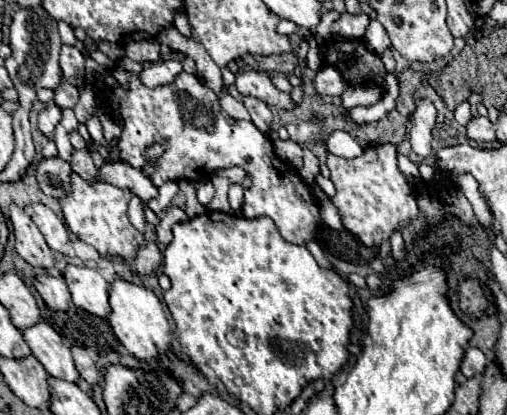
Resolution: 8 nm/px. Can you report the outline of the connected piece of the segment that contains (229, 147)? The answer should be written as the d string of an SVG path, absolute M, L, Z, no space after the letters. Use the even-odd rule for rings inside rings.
M113 66L109 72L117 80L117 86L111 90L97 90L95 102L105 104L121 124L123 132L117 140L117 150L125 164L139 172L143 172L145 164L151 164L153 174L149 180L157 188L167 180L201 182L201 178L209 180L209 176L219 168L243 166L253 180L251 192L257 192L257 198L245 200L243 216L269 216L281 236L293 244L303 246L313 238L319 224L319 204L309 186L299 178L297 170L291 170L289 164L275 156L269 136L261 134L261 130L249 120L229 118L221 110L215 92L195 74L181 72L171 84L149 88L141 82L139 74L121 66ZM161 140L165 140L165 152L149 160L145 150L153 144L161 144Z

